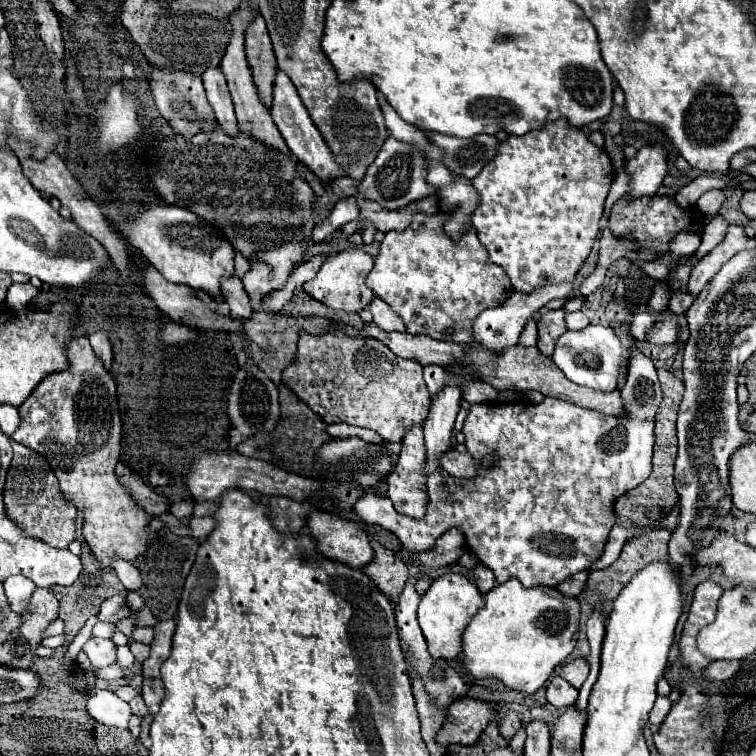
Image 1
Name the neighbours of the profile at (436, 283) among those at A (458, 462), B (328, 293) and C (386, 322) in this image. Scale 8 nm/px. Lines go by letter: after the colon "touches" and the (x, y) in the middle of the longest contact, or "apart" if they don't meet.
A: apart
B: touches (365, 279)
C: touches (392, 310)

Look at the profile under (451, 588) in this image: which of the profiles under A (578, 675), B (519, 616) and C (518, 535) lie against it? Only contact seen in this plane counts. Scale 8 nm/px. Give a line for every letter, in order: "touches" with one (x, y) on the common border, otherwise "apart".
A: apart
B: touches (468, 623)
C: apart

